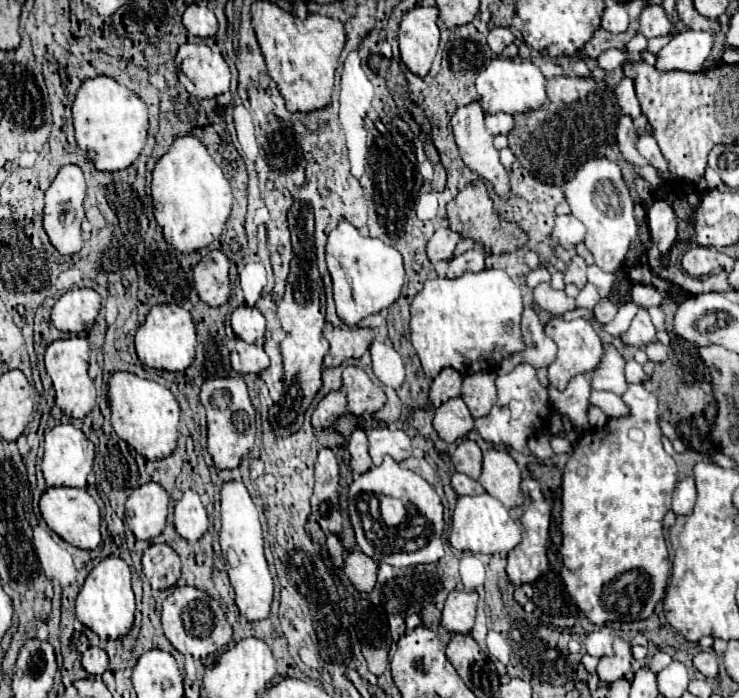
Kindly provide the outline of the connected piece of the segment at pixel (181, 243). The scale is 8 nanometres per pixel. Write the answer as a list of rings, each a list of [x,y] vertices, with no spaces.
[[[193,134],[177,136],[169,150],[159,158],[153,168],[151,196],[155,220],[163,230],[165,240],[179,252],[195,252],[217,240],[231,214],[233,202],[231,186],[221,166]]]

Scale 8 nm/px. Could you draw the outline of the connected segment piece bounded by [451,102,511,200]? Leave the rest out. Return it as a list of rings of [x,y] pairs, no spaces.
[[[471,102],[469,106],[459,108],[453,118],[451,118],[451,126],[453,126],[453,134],[455,134],[455,142],[459,146],[459,154],[465,162],[465,166],[473,172],[477,172],[485,182],[489,182],[493,186],[493,192],[501,198],[507,200],[511,194],[511,182],[509,182],[509,172],[503,168],[503,164],[499,162],[499,150],[493,146],[493,134],[487,132],[485,122],[483,122],[483,110],[479,106],[479,102]]]

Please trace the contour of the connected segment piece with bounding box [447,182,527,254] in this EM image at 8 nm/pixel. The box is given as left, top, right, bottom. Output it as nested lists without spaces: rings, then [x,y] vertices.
[[[475,182],[473,186],[467,186],[465,190],[461,190],[457,194],[455,200],[451,200],[447,204],[447,220],[449,220],[449,228],[453,232],[461,234],[461,238],[471,238],[477,244],[481,242],[479,246],[483,246],[489,254],[515,252],[515,250],[523,248],[525,242],[527,242],[527,236],[521,228],[497,218],[497,214],[493,210],[493,204],[487,196],[487,186],[483,182]]]

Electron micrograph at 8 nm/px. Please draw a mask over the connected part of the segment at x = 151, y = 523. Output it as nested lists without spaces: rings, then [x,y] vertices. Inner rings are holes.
[[[147,482],[133,490],[125,502],[125,522],[135,538],[151,540],[159,536],[167,522],[169,496],[157,482]]]

